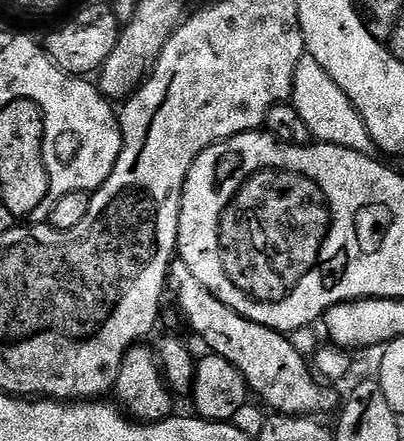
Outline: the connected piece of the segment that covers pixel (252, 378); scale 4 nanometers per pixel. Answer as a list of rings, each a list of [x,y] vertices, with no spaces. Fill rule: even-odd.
[[[174,261],[173,265],[169,267],[167,286],[170,291],[177,290],[177,306],[181,309],[182,316],[189,321],[190,328],[201,337],[202,344],[206,346],[204,349],[208,353],[223,356],[223,360],[227,360],[227,364],[235,364],[235,368],[239,368],[239,372],[243,372],[243,380],[247,380],[250,391],[256,397],[258,394],[266,402],[264,405],[270,411],[298,416],[325,416],[321,414],[327,413],[328,410],[336,411],[338,409],[339,398],[337,402],[337,394],[333,391],[336,389],[330,388],[314,373],[306,355],[300,354],[295,348],[292,337],[267,328],[263,324],[255,324],[255,320],[247,320],[243,316],[239,316],[239,312],[227,308],[227,304],[223,304],[223,300],[219,300],[211,292],[207,292],[207,288],[203,288],[203,284],[199,284],[199,280],[195,280],[195,276],[191,276],[191,268],[187,268],[187,264],[183,261]]]

